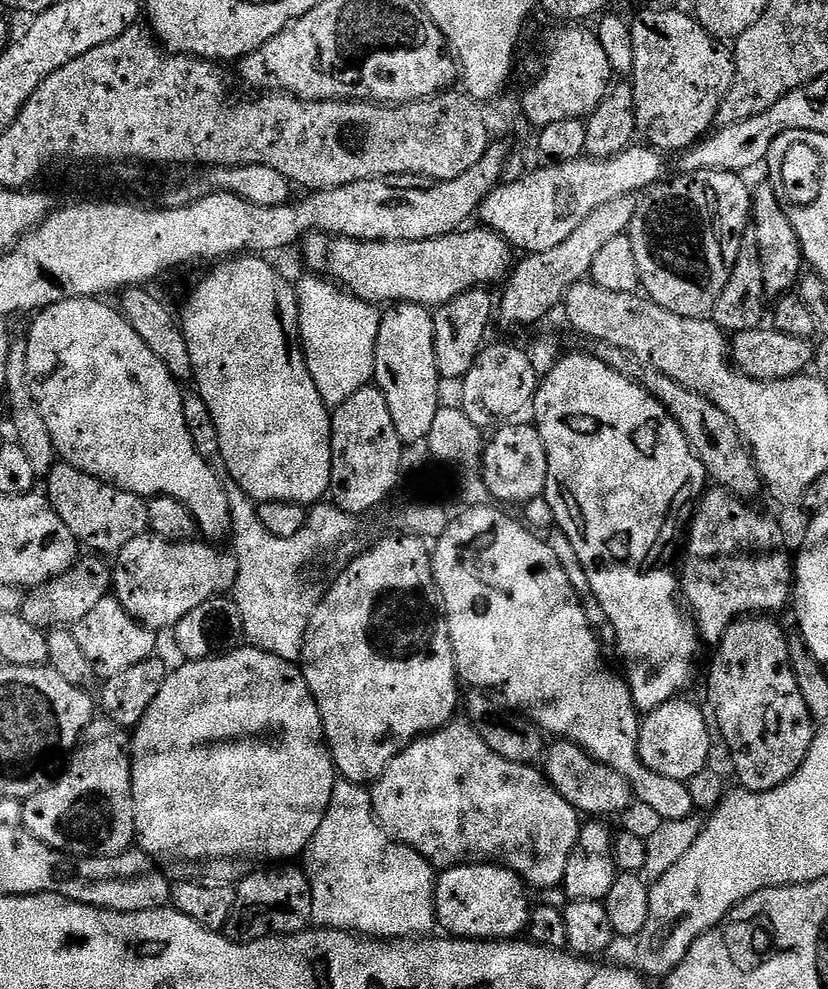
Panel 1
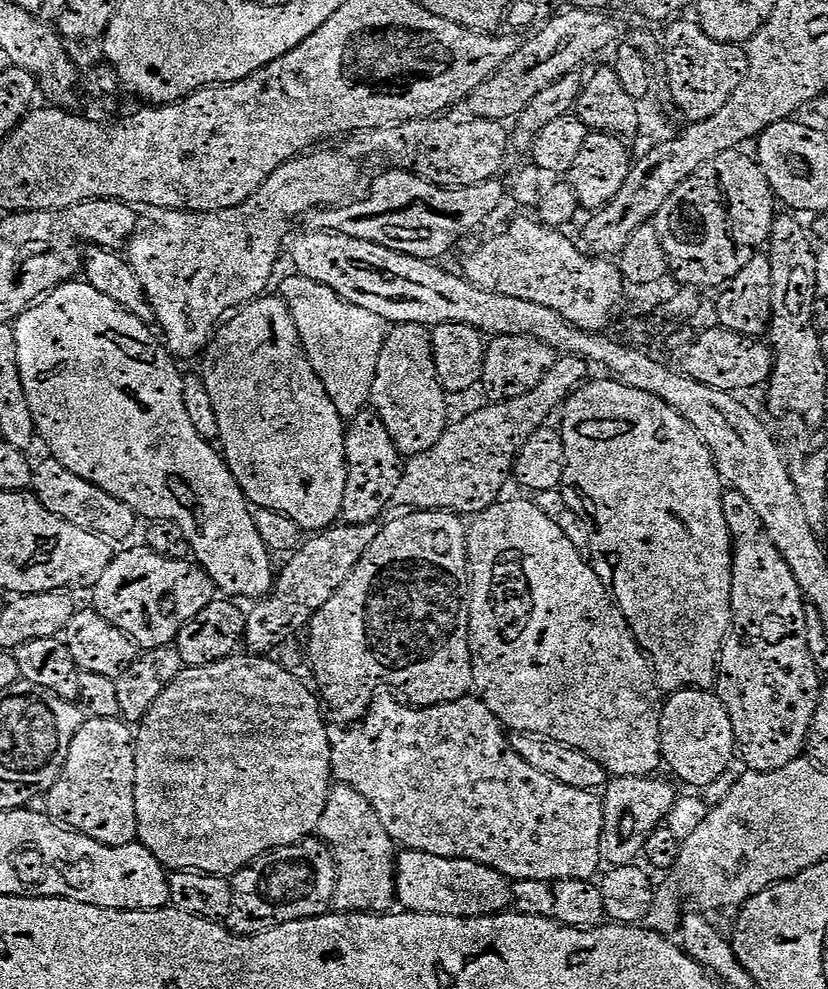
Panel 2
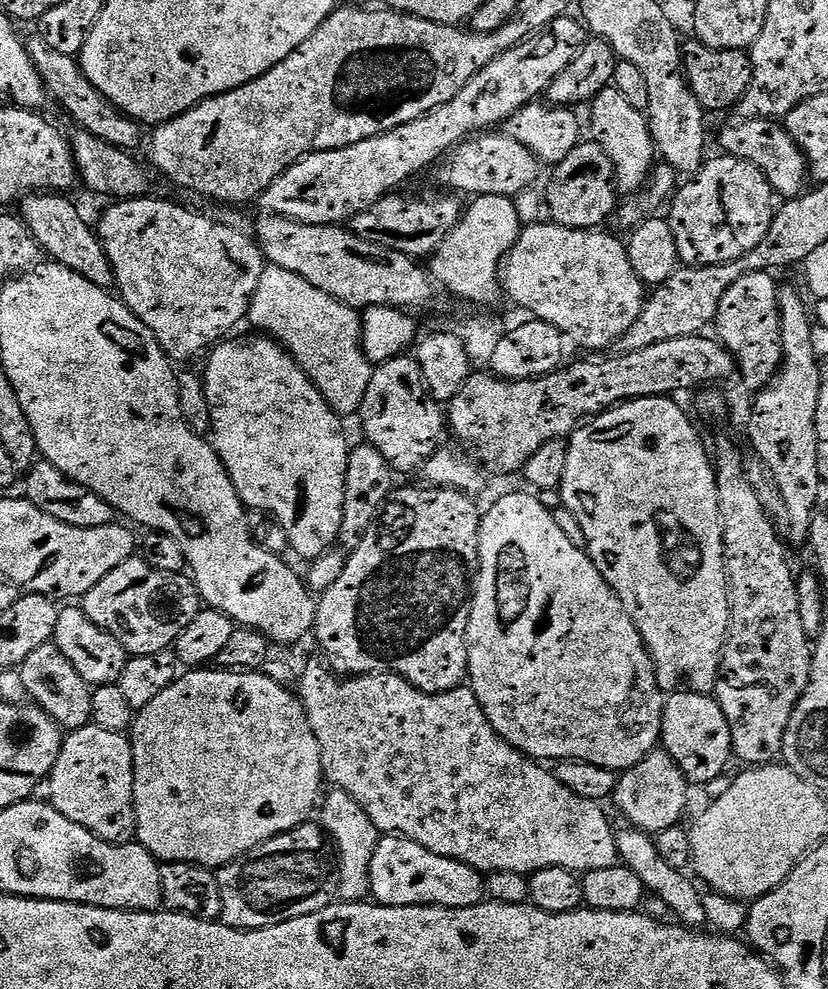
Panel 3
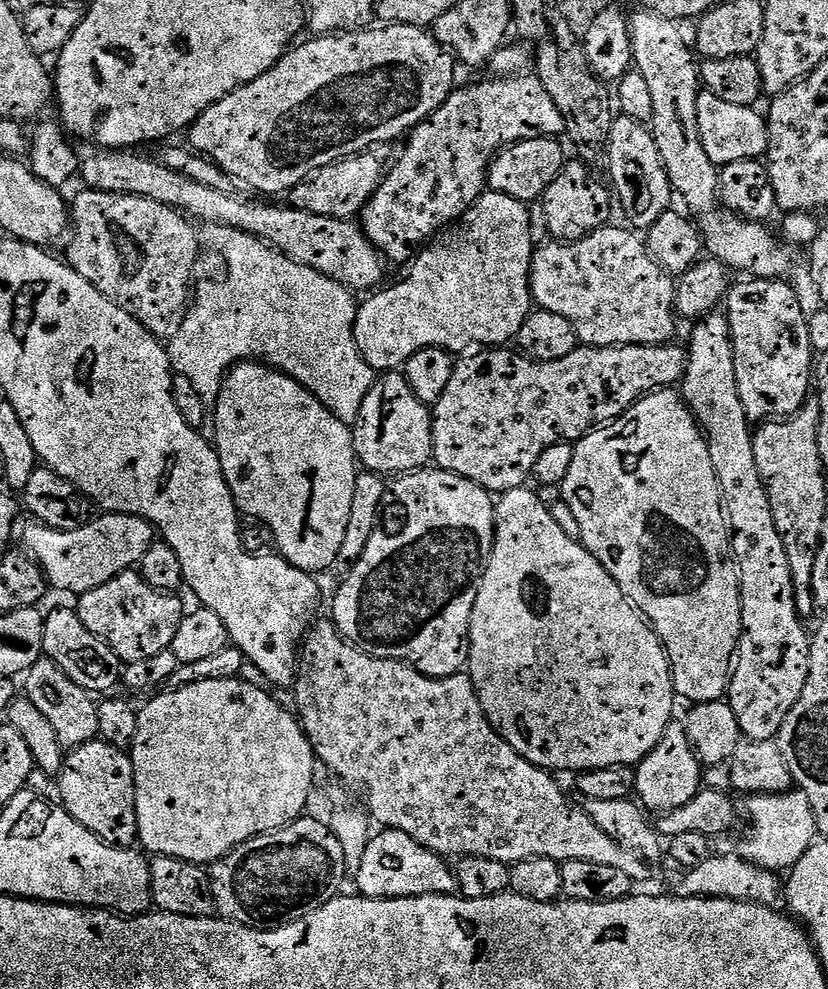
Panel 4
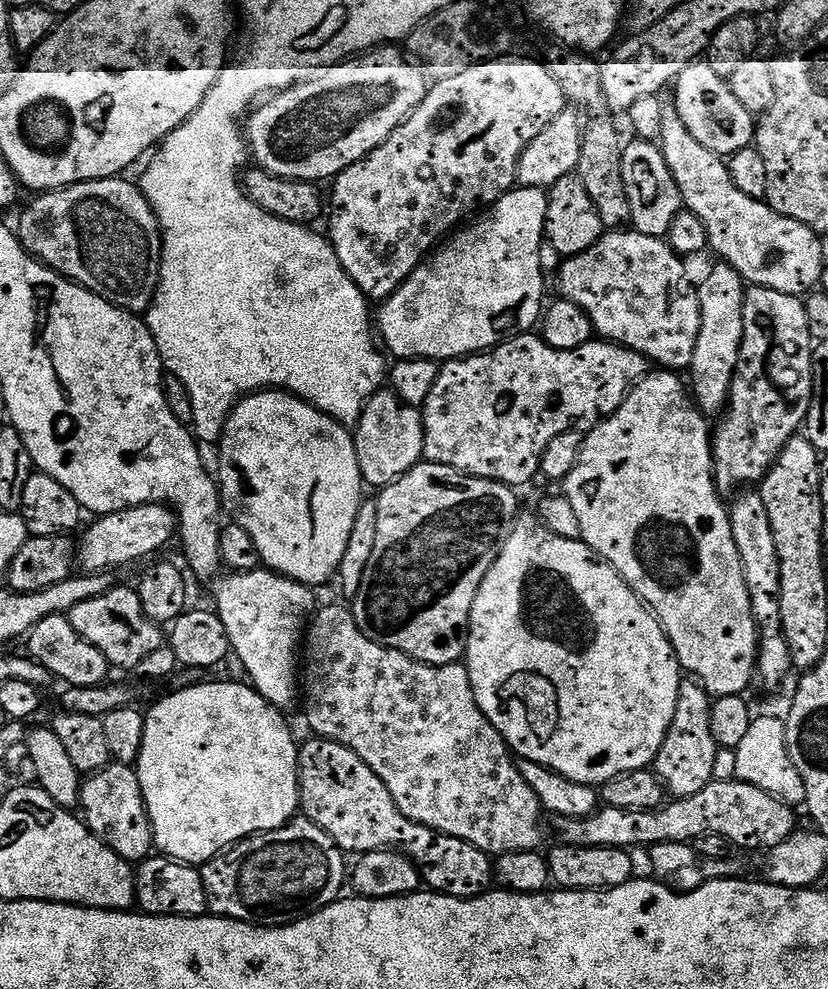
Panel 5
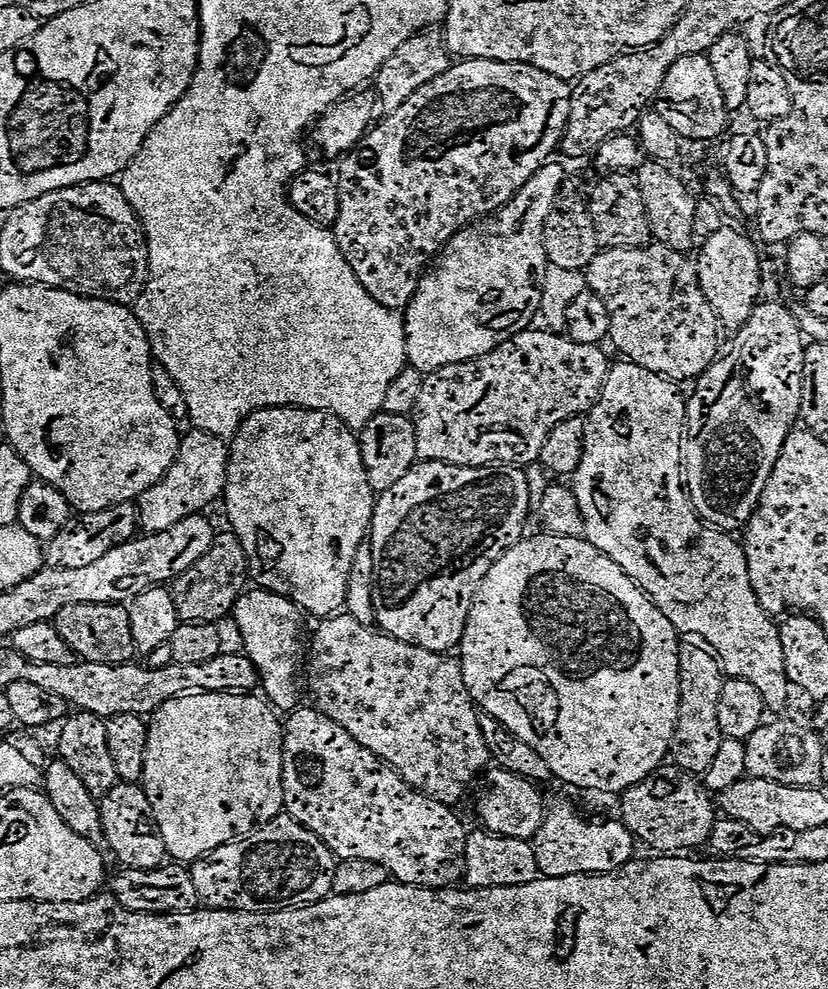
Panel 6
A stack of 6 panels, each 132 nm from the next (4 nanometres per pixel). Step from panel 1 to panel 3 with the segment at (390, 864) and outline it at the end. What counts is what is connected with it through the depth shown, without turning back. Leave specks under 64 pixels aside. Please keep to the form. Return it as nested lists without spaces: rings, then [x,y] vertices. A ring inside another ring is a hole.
[[[339,790],[325,795],[322,800],[322,812],[324,808],[324,820],[322,827],[334,841],[334,847],[340,858],[340,890],[339,899],[344,902],[360,902],[370,892],[370,868],[371,859],[374,858],[374,850],[378,846],[381,833],[370,822],[366,810],[357,800],[350,798],[350,794]]]

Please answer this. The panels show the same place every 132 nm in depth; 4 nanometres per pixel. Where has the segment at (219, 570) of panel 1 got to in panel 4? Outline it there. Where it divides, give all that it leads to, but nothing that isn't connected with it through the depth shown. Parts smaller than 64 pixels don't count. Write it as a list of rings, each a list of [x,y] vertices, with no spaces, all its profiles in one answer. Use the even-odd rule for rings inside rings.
[[[133,570],[110,578],[110,582],[94,590],[79,593],[77,600],[80,601],[75,601],[74,607],[82,618],[82,626],[86,626],[90,634],[102,638],[118,659],[130,665],[171,648],[174,634],[178,634],[178,626],[182,626],[186,614],[180,598],[176,594],[159,592],[144,581],[139,571]]]

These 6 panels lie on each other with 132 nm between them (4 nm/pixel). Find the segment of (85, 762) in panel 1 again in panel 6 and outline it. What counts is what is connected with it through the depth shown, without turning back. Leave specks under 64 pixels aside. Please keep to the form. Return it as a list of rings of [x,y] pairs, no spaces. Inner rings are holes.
[[[121,782],[116,784],[114,790],[110,790],[110,794],[106,794],[100,800],[100,813],[102,814],[105,843],[107,847],[112,847],[113,854],[121,860],[124,868],[149,872],[155,868],[165,867],[166,861],[169,859],[166,842],[158,828],[158,818],[154,818],[154,806],[150,806],[150,798],[139,783]]]

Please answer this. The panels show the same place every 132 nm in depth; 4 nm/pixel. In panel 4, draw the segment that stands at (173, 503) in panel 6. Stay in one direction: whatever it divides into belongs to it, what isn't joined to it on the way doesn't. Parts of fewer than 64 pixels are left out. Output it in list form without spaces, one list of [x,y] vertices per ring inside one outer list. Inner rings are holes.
[[[100,514],[78,530],[63,532],[39,522],[29,523],[24,544],[29,556],[39,564],[49,585],[60,592],[89,592],[123,572],[133,571],[154,542],[154,529],[140,516]]]

